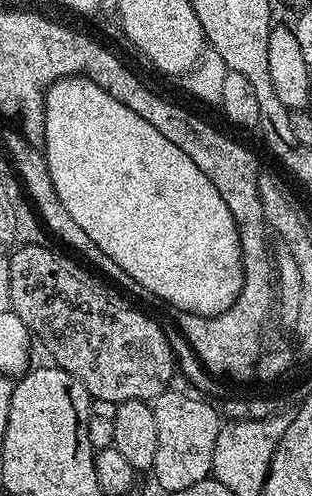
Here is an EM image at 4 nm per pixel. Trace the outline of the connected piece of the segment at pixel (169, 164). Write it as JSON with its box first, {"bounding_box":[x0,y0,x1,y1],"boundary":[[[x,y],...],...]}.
{"bounding_box":[43,76,245,318],"boundary":[[[84,76],[60,78],[58,82],[50,86],[45,94],[43,151],[47,168],[51,174],[51,183],[55,186],[55,194],[67,208],[71,220],[75,220],[79,224],[79,228],[83,228],[98,248],[107,256],[111,256],[111,260],[115,260],[115,264],[119,264],[119,268],[123,268],[123,272],[127,272],[127,276],[131,276],[131,280],[135,280],[142,291],[145,289],[147,293],[162,298],[167,305],[174,306],[174,311],[198,314],[204,318],[222,314],[237,302],[239,292],[245,283],[245,273],[241,259],[240,232],[237,231],[235,216],[231,212],[231,208],[227,208],[227,204],[223,204],[223,196],[219,196],[219,188],[215,188],[215,184],[211,184],[211,180],[207,180],[207,176],[201,171],[199,164],[195,164],[195,160],[191,160],[191,156],[187,156],[187,152],[183,152],[183,148],[179,148],[179,144],[171,144],[171,140],[167,140],[167,136],[163,136],[163,132],[159,132],[159,128],[155,128],[155,124],[147,124],[147,120],[143,120],[143,116],[135,116],[135,112],[131,112],[131,108],[127,108],[127,104],[119,104],[119,100],[115,100],[115,96],[103,92],[103,88],[99,88],[99,84],[95,84],[90,78]]]}

